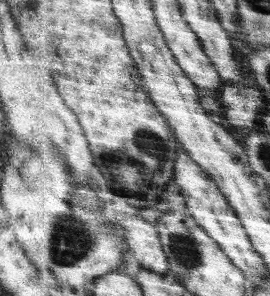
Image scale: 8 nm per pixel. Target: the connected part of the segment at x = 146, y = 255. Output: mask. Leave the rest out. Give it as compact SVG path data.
M125 216L121 224L125 226L127 243L141 266L168 275L171 272L170 258L163 249L156 226L139 216Z

